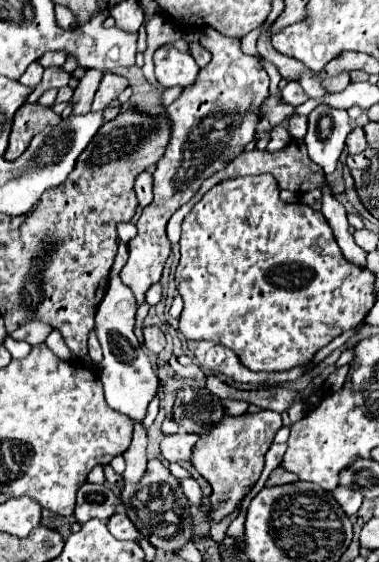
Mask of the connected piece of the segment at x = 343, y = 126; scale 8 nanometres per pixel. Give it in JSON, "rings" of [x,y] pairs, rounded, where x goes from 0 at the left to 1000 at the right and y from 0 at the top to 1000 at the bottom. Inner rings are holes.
{"rings":[[[842,187],[815,201],[815,230],[799,251],[821,286],[831,286],[863,311],[884,304],[921,237],[926,219],[910,194]]]}

